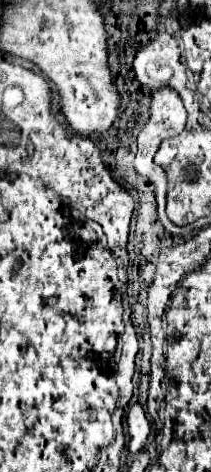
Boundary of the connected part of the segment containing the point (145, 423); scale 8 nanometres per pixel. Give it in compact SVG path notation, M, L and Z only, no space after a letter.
M133 404L129 414L127 414L127 430L129 430L129 444L127 444L127 450L131 454L139 452L151 432L151 424L145 416L145 410L141 408L141 404Z

